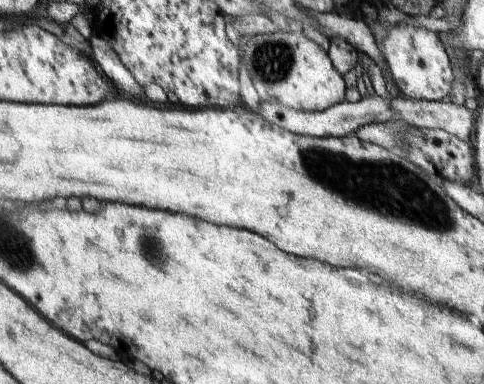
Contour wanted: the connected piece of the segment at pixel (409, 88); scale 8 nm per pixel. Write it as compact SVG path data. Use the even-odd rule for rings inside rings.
M378 18L369 27L376 40L384 46L386 58L395 86L402 96L413 101L444 101L450 94L455 76L445 46L435 32L415 28L411 24L399 23L392 30L386 30Z

